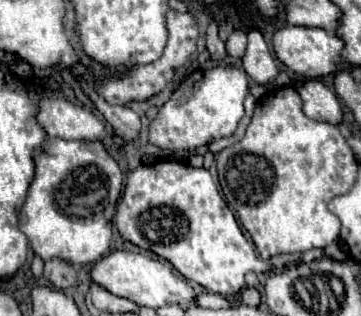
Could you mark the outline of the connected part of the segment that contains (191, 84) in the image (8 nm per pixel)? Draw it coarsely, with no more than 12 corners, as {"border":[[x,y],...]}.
{"border":[[196,70],[158,110],[150,142],[194,150],[244,118],[248,76]]}

